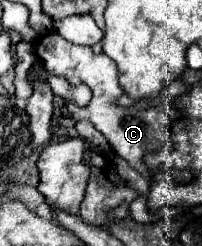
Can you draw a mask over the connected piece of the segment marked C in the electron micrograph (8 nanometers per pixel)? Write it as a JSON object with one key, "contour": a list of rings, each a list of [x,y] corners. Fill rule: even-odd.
{"contour":[[[48,32],[46,36],[40,36],[34,44],[34,52],[38,60],[44,64],[46,72],[52,76],[66,78],[72,86],[86,84],[92,90],[92,100],[88,106],[78,106],[72,100],[64,100],[64,106],[74,122],[90,122],[98,132],[104,134],[104,138],[110,142],[110,146],[116,150],[118,156],[122,156],[134,170],[138,170],[144,176],[150,176],[146,166],[142,164],[142,156],[146,152],[154,152],[160,148],[166,148],[170,144],[168,126],[178,118],[176,110],[172,110],[168,104],[148,106],[142,110],[136,108],[124,108],[118,104],[118,98],[124,94],[118,82],[116,62],[108,58],[104,52],[96,54],[90,46],[76,46],[68,40],[64,40],[58,32]]]}

